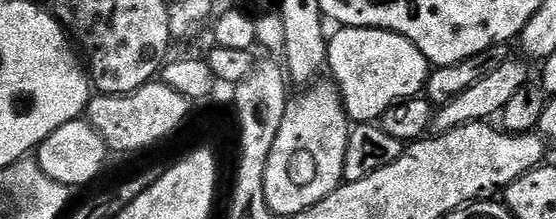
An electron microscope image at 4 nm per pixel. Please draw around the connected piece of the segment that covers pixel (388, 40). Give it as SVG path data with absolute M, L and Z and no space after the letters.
M343 26L329 35L326 47L326 61L329 73L334 73L333 81L342 96L342 105L346 108L346 117L354 124L374 124L399 102L419 97L425 91L427 79L432 73L430 61L422 55L420 48L404 36L391 30L375 30L364 26Z

